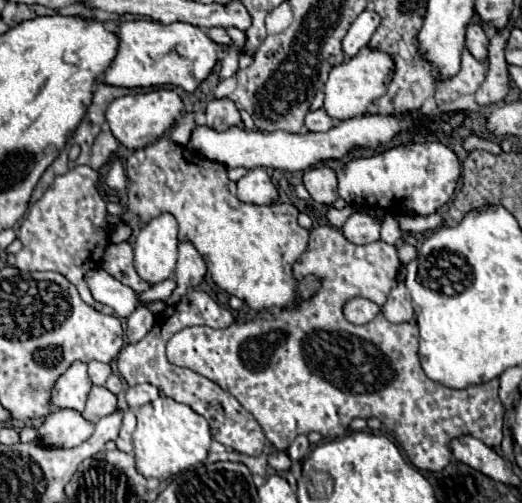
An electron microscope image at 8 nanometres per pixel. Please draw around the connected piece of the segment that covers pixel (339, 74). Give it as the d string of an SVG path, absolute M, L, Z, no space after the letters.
M368 46L362 48L360 54L356 54L354 58L350 58L344 64L338 64L330 70L328 80L324 84L326 114L334 120L348 120L348 118L366 114L370 110L372 102L386 92L392 72L394 72L394 62L388 54L378 54L376 50L370 50Z

